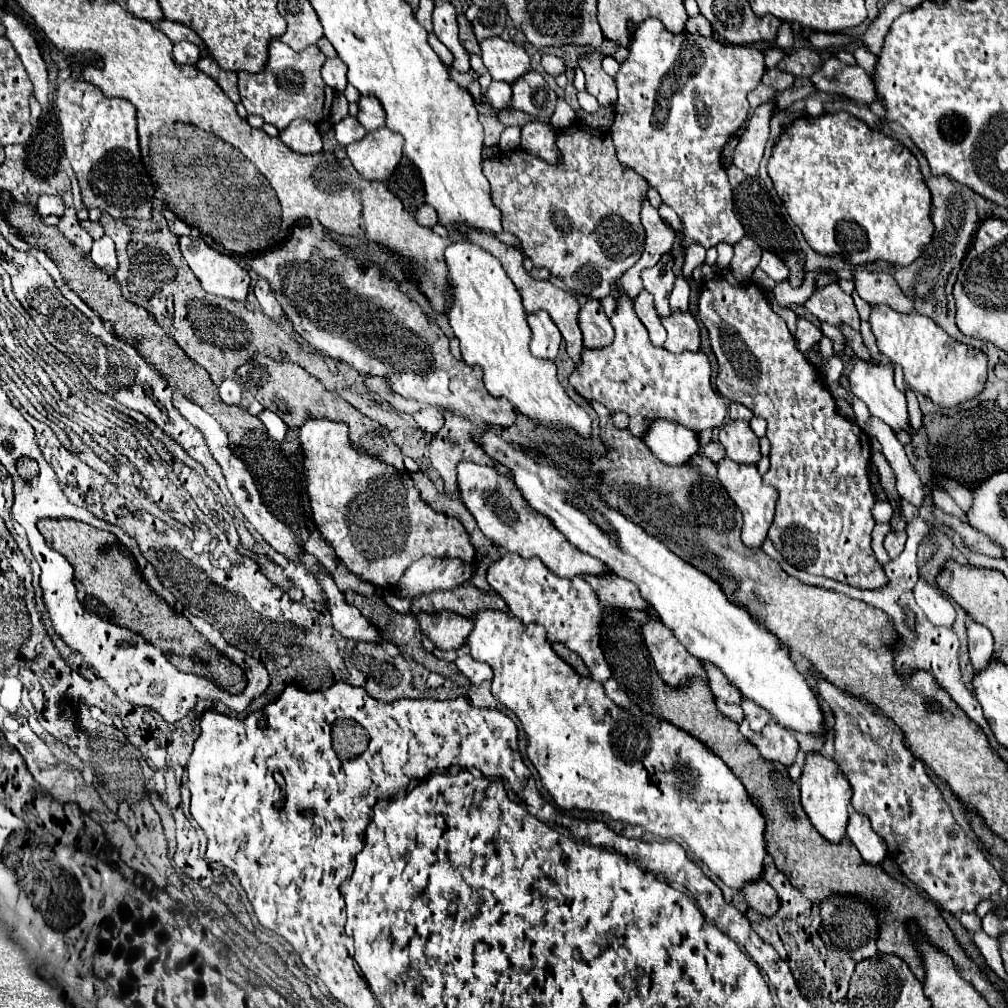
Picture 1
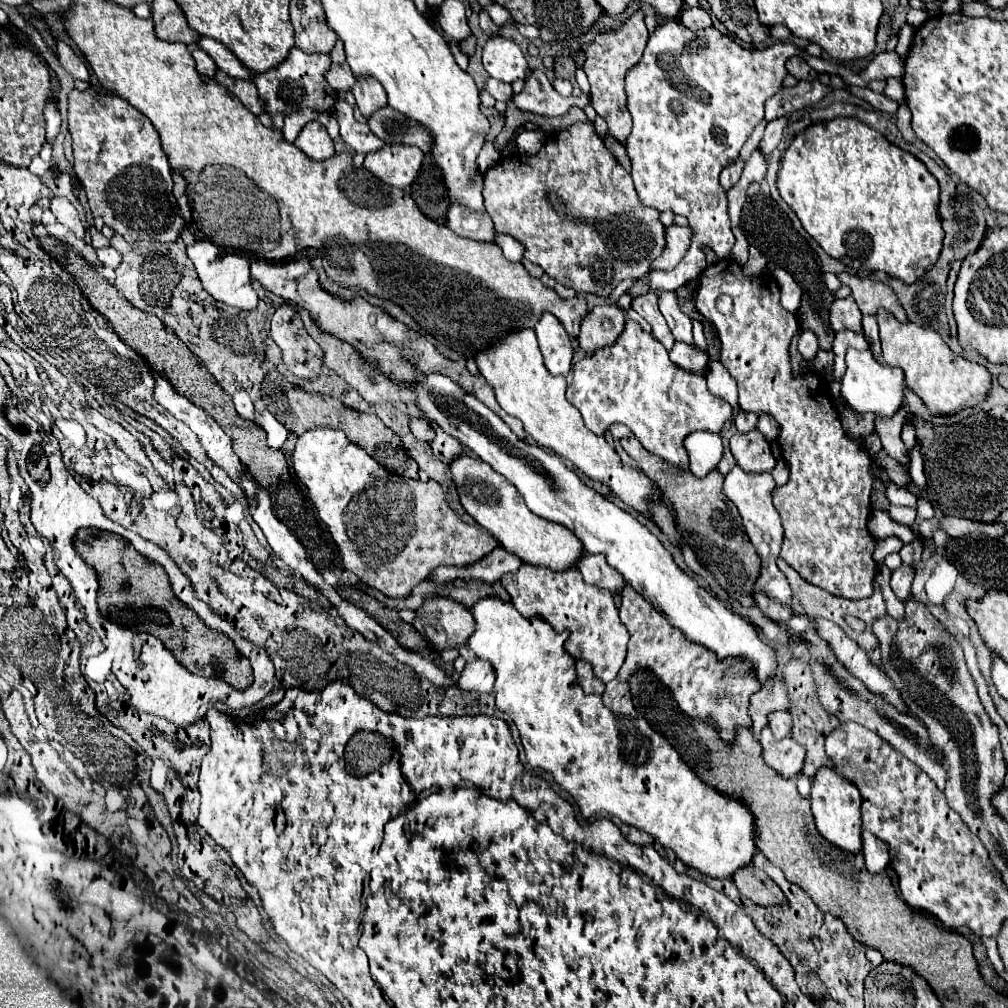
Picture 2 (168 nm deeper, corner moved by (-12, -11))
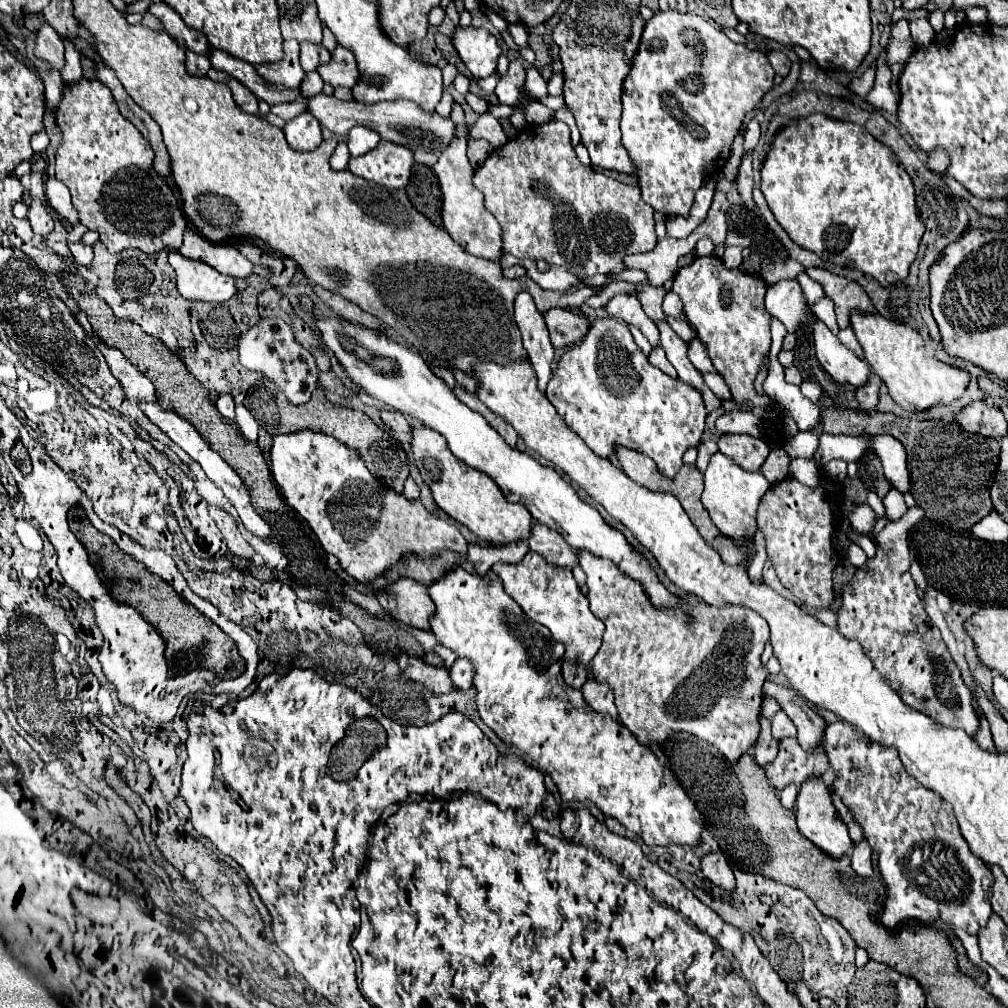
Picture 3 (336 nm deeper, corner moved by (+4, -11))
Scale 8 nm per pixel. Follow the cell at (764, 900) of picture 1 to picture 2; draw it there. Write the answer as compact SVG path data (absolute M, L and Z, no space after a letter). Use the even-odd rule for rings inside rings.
M758 852L758 856L754 858L754 862L746 868L740 868L734 874L734 884L736 888L754 904L758 906L782 906L786 902L786 896L782 894L782 890L778 888L778 884L774 884L766 872L764 872L764 864L768 862L768 858Z

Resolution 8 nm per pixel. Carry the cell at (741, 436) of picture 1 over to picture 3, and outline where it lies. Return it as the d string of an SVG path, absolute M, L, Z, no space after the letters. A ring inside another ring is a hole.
M724 434L718 440L718 448L748 472L760 470L770 454L770 448L760 438L748 434Z

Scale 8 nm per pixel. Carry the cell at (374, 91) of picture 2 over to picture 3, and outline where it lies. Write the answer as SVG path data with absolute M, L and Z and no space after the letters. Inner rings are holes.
M336 46L336 50L332 52L332 58L328 64L322 64L318 68L318 74L322 76L324 82L336 86L346 86L352 88L358 82L358 66L356 66L356 58L352 56L352 52L348 52L346 48Z

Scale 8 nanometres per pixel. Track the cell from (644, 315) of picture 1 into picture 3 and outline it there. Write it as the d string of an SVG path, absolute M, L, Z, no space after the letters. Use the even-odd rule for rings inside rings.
M630 294L614 296L614 298L604 306L604 310L606 310L610 316L614 316L614 318L626 322L626 324L640 328L642 334L650 340L650 344L652 344L652 346L658 346L658 340L660 340L660 338L658 338L658 328L656 328L656 324L644 314L644 310L642 310L642 306L640 306L640 300L638 300L636 296L630 296Z

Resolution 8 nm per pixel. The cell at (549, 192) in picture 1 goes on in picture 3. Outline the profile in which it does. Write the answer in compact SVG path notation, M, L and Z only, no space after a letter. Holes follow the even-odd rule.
M558 120L544 124L528 124L518 138L496 148L488 160L474 172L474 188L482 192L484 206L500 222L504 230L504 250L518 258L546 260L554 266L566 266L572 274L620 274L624 272L622 258L628 254L648 252L656 246L654 208L644 204L640 188L622 184L610 176L584 166L572 144L570 130Z

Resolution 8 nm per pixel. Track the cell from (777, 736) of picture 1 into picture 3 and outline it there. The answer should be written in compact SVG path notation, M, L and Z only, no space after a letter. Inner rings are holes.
M762 718L760 726L762 726L762 732L760 732L760 738L754 746L754 758L760 766L766 766L768 762L772 762L772 758L776 758L778 740L774 740L774 736L770 732L770 720L768 718Z

